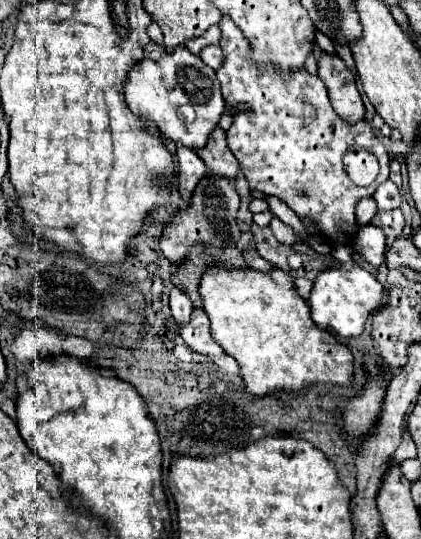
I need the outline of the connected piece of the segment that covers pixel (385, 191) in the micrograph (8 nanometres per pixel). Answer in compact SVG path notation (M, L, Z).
M391 180L383 182L375 190L373 198L377 202L377 210L395 210L395 208L401 206L401 192L399 192L399 188Z

